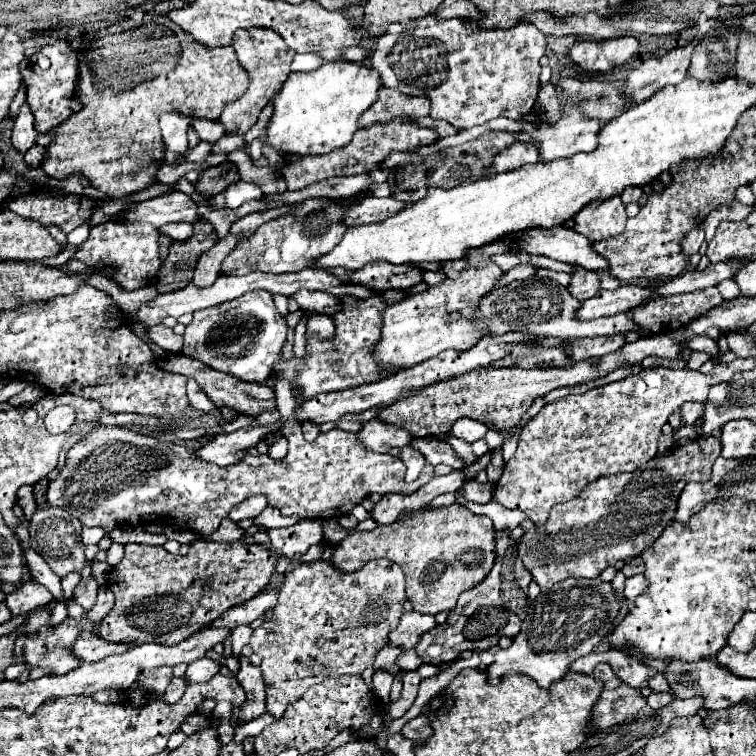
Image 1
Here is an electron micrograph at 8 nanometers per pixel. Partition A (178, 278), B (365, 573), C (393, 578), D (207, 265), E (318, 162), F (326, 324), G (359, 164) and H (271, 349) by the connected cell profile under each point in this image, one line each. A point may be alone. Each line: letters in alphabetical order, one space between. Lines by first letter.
A
B C
D
E G
F
H

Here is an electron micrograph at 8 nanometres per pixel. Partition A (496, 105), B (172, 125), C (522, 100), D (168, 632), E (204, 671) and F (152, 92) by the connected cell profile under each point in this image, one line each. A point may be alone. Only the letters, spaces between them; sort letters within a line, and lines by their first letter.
A C
B
D
E
F

